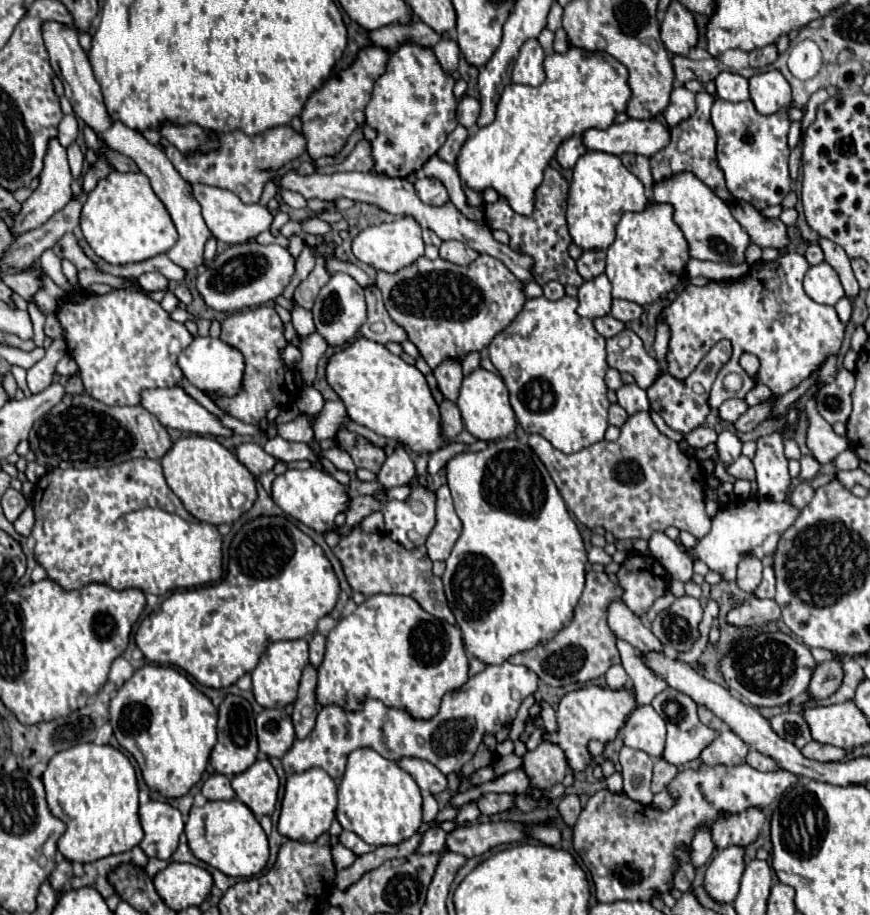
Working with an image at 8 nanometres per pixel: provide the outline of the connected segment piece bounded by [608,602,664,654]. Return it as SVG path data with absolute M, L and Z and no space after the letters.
M612 602L608 606L608 626L618 638L630 642L640 654L664 650L652 630L636 614L632 614L624 602Z

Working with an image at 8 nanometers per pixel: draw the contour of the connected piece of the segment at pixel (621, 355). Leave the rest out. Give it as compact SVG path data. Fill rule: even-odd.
M622 330L606 342L608 366L618 372L630 372L642 390L648 390L662 374L660 364L646 352L642 340L632 330ZM620 338L630 338L628 346L620 346Z

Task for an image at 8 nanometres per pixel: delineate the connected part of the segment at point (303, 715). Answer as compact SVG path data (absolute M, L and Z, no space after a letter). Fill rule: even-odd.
M306 666L302 672L302 680L300 680L300 690L298 690L298 700L294 702L294 728L296 728L296 736L298 738L306 738L316 722L316 668L314 666Z

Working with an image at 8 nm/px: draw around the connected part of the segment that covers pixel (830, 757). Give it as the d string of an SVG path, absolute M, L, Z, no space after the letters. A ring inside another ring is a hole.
M810 742L802 748L802 754L806 758L814 758L818 762L840 762L846 758L846 750L838 748L838 746L830 746L830 744L818 744L818 742Z

